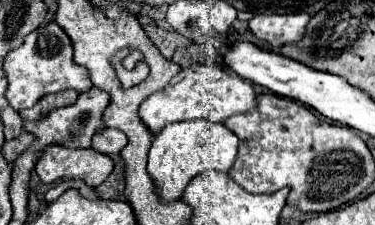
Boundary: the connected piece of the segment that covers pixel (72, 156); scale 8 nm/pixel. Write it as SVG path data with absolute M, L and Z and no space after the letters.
M47 147L37 159L35 171L43 183L53 183L61 177L83 179L89 187L99 187L113 171L113 159L93 149Z

